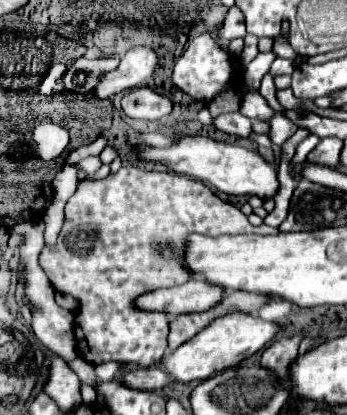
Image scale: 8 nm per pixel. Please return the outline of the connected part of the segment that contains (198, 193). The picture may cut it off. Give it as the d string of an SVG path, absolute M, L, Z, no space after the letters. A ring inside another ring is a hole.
M122 165L120 171L110 173L106 179L78 183L76 193L66 205L66 223L60 231L58 243L54 249L46 247L42 251L40 265L56 291L70 293L80 302L73 331L78 350L88 363L100 365L108 361L122 361L138 363L142 367L152 367L160 363L166 351L170 315L162 311L144 311L136 307L136 299L160 287L182 285L194 277L190 275L190 271L186 271L186 267L182 267L182 255L186 255L186 239L192 233L210 237L236 233L270 235L278 233L278 229L268 225L250 225L248 217L238 207L216 197L204 183L178 173Z

